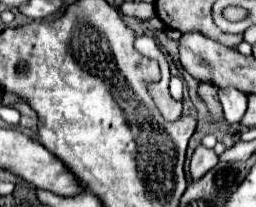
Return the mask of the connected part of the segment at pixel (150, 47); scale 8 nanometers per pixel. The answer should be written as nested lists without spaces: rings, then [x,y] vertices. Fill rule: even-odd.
[[[144,34],[140,35],[134,43],[136,51],[150,57],[150,59],[156,59],[158,65],[160,65],[160,71],[162,71],[162,81],[160,81],[160,89],[168,89],[168,79],[170,79],[170,69],[168,69],[168,61],[166,61],[166,55],[162,53],[162,49],[156,45],[154,37]]]

